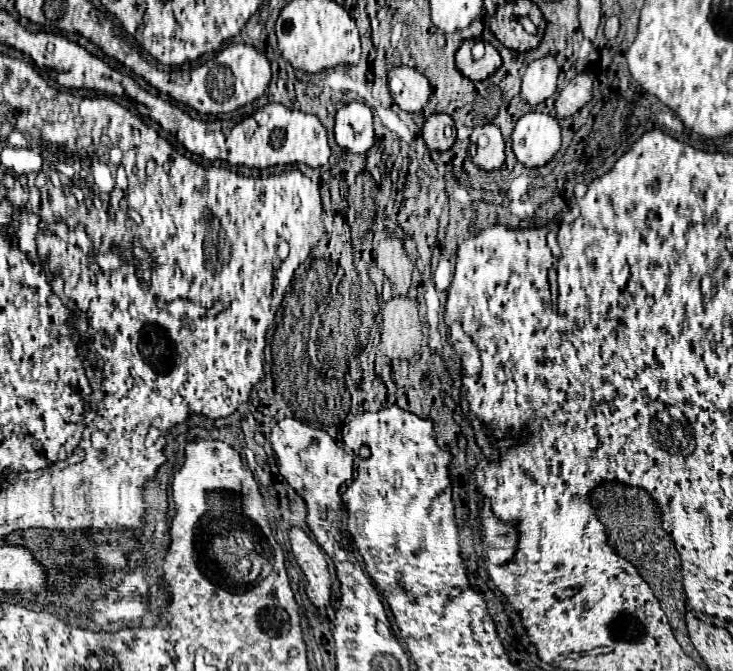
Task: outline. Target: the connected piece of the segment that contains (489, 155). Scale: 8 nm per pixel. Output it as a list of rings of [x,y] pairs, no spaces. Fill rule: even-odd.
[[[495,124],[473,128],[471,160],[483,170],[497,170],[505,162],[505,142],[501,130]]]

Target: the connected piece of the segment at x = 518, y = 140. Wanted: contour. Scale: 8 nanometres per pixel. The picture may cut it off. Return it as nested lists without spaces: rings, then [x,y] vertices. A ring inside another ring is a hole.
[[[529,112],[517,120],[511,142],[515,156],[523,166],[545,166],[561,146],[561,128],[553,116]]]

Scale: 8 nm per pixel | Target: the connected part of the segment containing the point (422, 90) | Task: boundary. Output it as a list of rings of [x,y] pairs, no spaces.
[[[397,66],[389,70],[389,90],[395,104],[405,112],[421,112],[427,104],[431,86],[423,74],[413,74],[409,66]]]

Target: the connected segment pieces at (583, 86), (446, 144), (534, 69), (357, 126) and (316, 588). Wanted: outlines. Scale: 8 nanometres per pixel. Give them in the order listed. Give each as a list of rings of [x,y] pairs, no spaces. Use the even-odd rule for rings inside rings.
[[[577,74],[561,92],[555,102],[555,110],[559,118],[573,116],[577,110],[581,110],[591,100],[591,76],[589,74]]]
[[[431,114],[423,124],[423,140],[429,150],[449,150],[455,142],[453,118],[447,114]]]
[[[543,56],[539,60],[533,60],[523,74],[521,96],[529,104],[545,102],[557,90],[557,76],[559,76],[559,66],[553,56]]]
[[[363,102],[343,104],[335,114],[335,140],[341,148],[363,154],[373,146],[373,114]]]
[[[291,526],[289,528],[289,540],[291,540],[291,550],[293,556],[297,560],[297,564],[301,566],[307,586],[307,598],[311,600],[311,604],[317,610],[323,610],[329,606],[331,602],[331,594],[333,594],[333,582],[331,582],[331,574],[329,574],[329,566],[327,566],[327,554],[323,552],[323,548],[311,540],[301,528]]]

